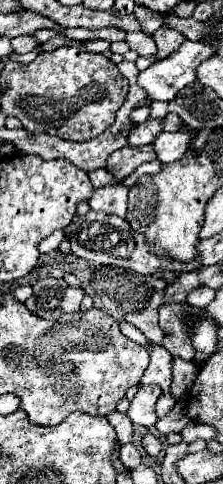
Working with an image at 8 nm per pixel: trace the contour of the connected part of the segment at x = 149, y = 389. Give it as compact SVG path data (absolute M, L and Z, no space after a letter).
M139 386L135 398L131 400L131 406L127 410L127 416L131 418L133 424L139 426L155 426L157 416L155 416L155 404L161 396L161 386Z

